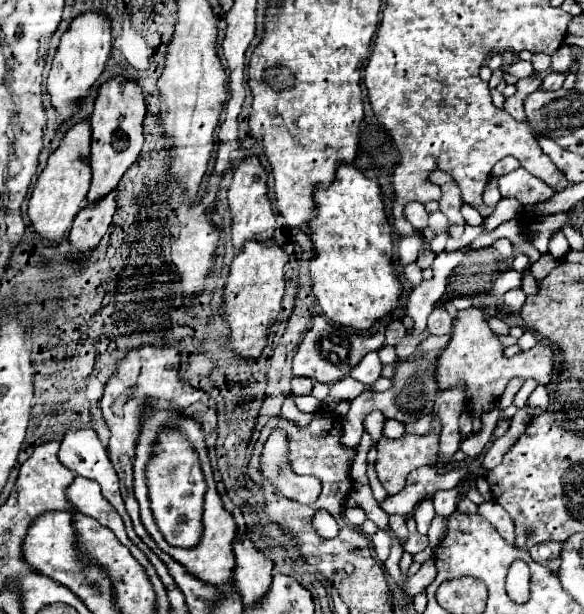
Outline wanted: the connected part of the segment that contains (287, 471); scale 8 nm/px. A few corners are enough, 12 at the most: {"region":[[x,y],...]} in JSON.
{"region":[[274,429],[260,455],[262,477],[286,499],[312,505],[316,477],[296,475],[288,435]]}

